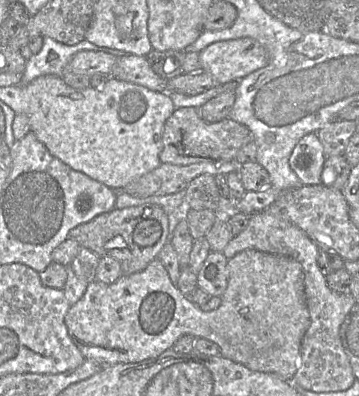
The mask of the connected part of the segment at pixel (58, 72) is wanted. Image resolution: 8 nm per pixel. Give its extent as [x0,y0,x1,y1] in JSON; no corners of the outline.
[19,37,133,86]

